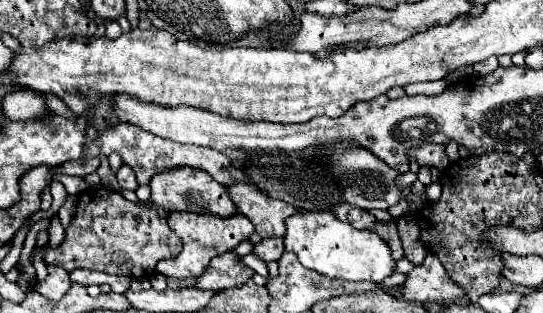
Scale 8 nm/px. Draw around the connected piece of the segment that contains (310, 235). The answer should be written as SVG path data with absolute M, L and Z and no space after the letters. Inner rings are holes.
M302 211L288 217L284 245L286 251L294 251L298 255L298 261L304 267L330 279L382 283L396 269L396 261L392 259L390 247L384 239L380 239L374 231L358 231L352 225L338 221L328 211Z

